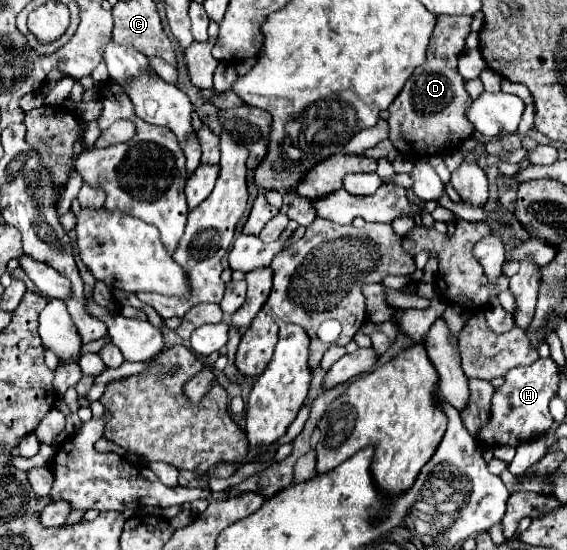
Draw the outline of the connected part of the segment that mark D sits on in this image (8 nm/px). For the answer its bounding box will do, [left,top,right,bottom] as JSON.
[389,16,473,158]

